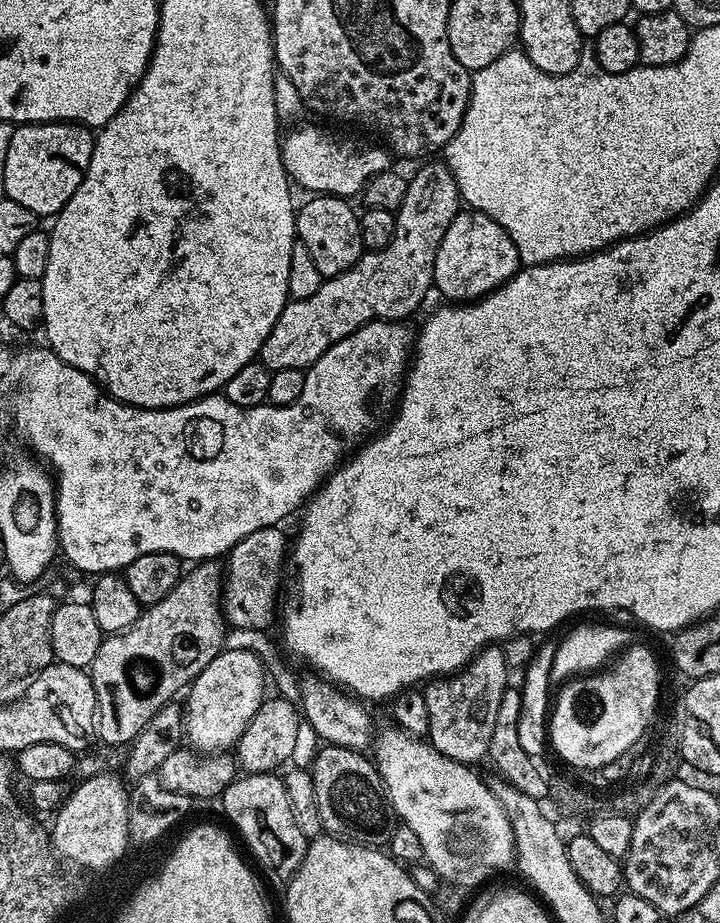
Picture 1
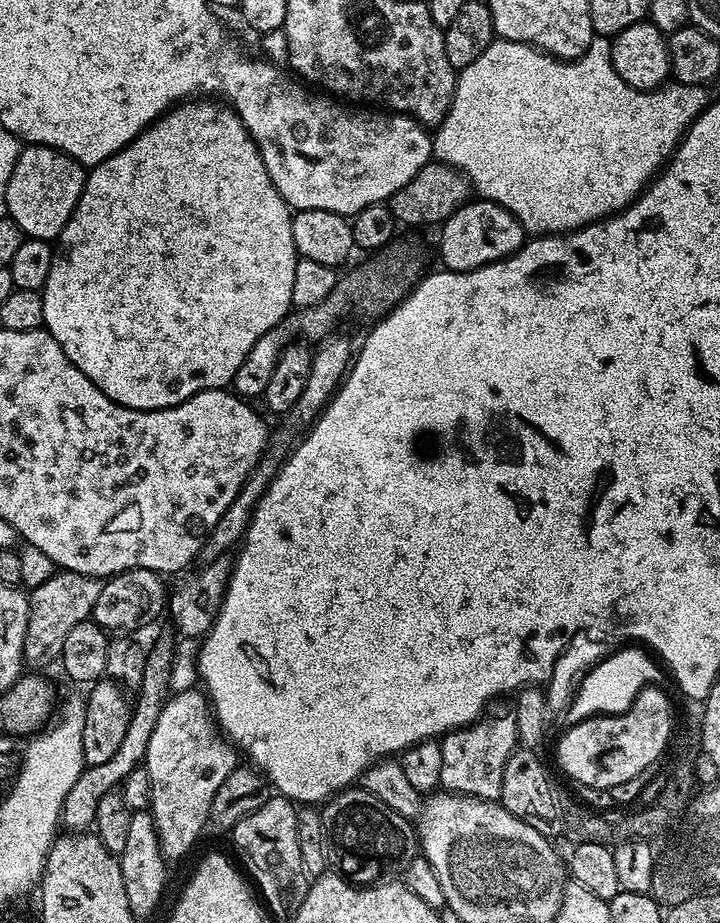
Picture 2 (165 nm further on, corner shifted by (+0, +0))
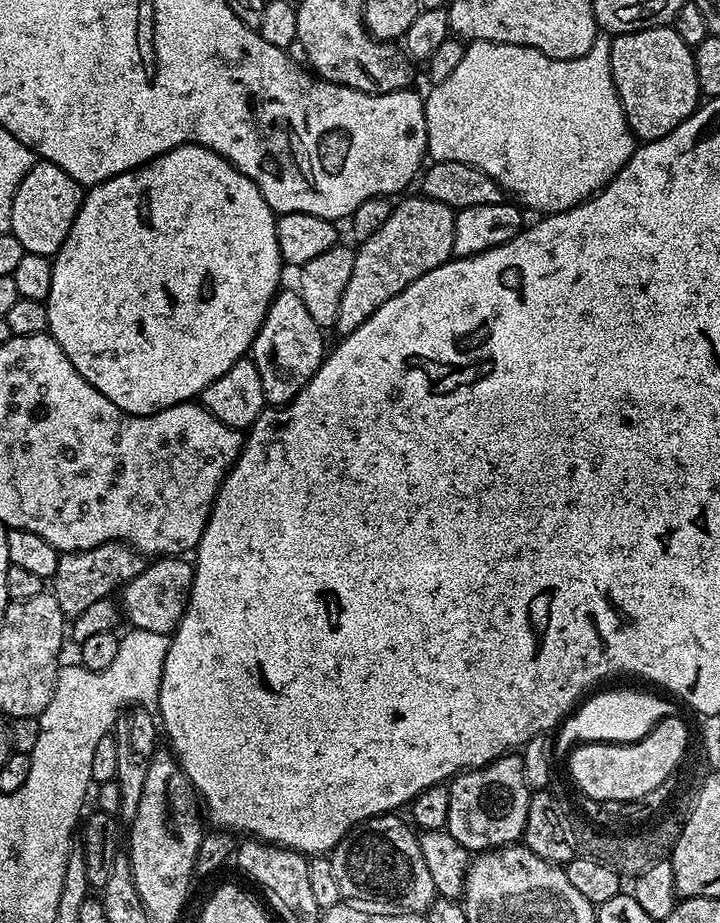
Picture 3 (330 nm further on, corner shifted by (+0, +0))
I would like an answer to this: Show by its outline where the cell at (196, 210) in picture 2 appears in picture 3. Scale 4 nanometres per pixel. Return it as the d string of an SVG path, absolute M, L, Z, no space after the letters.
M183 144L177 148L171 148L169 152L154 158L149 164L143 164L141 168L123 172L101 184L91 185L83 193L80 209L74 218L71 230L66 234L60 249L52 257L54 282L50 282L50 294L46 301L48 306L48 332L58 342L58 346L62 346L66 358L70 358L70 362L74 362L74 370L78 370L78 374L82 374L82 378L86 378L86 382L90 382L90 386L94 386L94 390L98 390L106 398L110 398L110 402L114 402L114 406L118 406L124 412L129 412L131 416L149 416L155 412L166 410L175 404L187 404L195 401L200 393L206 390L206 386L210 386L210 382L222 378L222 374L226 374L226 370L230 370L230 366L234 366L234 362L243 360L249 355L254 338L268 313L270 302L277 292L281 291L280 268L282 269L282 261L278 250L278 238L276 237L277 219L277 213L273 212L272 207L266 202L266 198L262 198L262 190L258 190L258 186L254 186L254 182L250 178L246 178L246 174L242 174L226 158L222 158L214 150L204 148L201 144Z

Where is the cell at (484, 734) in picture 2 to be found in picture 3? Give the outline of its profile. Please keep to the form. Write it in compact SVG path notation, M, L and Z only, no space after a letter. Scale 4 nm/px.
M522 755L499 756L484 768L469 768L452 777L447 785L450 798L448 827L446 831L463 846L469 854L479 854L505 844L515 844L524 835L530 789L522 774Z

